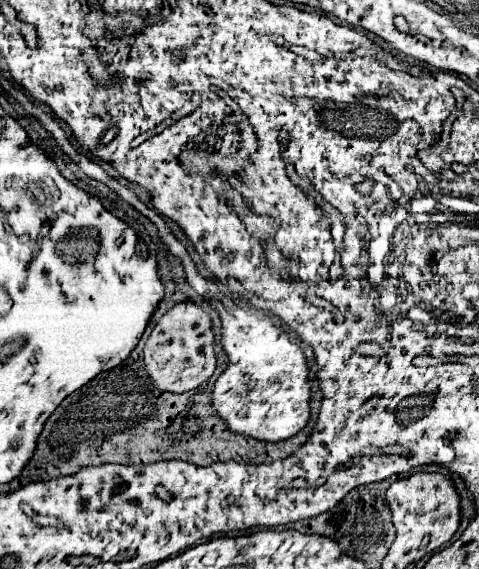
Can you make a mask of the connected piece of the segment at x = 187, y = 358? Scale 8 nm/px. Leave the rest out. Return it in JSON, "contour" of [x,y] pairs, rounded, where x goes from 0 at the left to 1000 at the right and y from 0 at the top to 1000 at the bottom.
{"contour":[[[380,531],[363,538],[322,573],[317,591],[301,608],[301,640],[322,678],[338,689],[392,689],[434,671],[451,650],[438,552],[405,531]]]}

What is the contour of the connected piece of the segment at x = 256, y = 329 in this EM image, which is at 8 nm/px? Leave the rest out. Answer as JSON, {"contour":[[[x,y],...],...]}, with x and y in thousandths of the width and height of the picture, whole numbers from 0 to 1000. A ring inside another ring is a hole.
{"contour":[[[443,534],[443,541],[463,559],[463,608],[480,629],[476,647],[447,675],[443,689],[443,714],[455,721],[463,738],[472,738],[476,752],[497,763],[518,763],[534,773],[559,773],[559,777],[585,777],[597,770],[618,766],[618,759],[635,756],[635,749],[647,738],[647,650],[639,626],[618,598],[589,576],[580,576],[564,559],[526,552],[526,548],[501,548],[497,541],[476,541],[463,534]]]}

